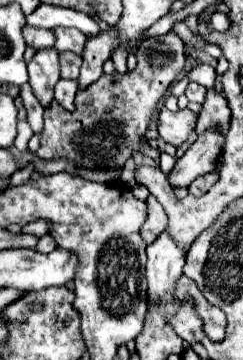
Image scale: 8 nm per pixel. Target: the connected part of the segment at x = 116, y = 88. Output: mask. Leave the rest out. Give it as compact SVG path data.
M172 31L146 39L138 47L136 57L138 67L134 71L124 75L102 75L88 89L78 91L74 99L76 109L72 113L52 101L44 111L44 131L40 137L40 149L36 151L40 159L66 157L76 161L76 165L90 169L120 169L136 149L146 157L156 155L156 149L142 139L142 133L148 129L156 103L166 93L172 79L184 69L188 59L180 37Z

